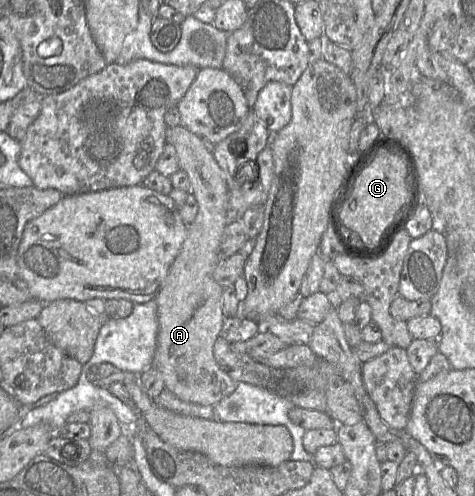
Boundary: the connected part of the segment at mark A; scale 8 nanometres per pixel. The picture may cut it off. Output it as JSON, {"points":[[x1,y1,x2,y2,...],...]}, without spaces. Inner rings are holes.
{"points":[[182,125,168,127,166,142,175,147,179,167,188,175,198,212,188,226,186,239,170,267,162,290,155,297,159,328,151,366,161,373,165,389,181,400,214,406,232,394,238,385,219,367,213,353,225,319,222,311,224,288,214,280,213,271,220,262,221,239,231,220,228,187,223,171,199,135]]}

